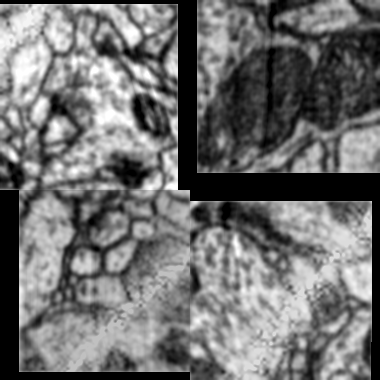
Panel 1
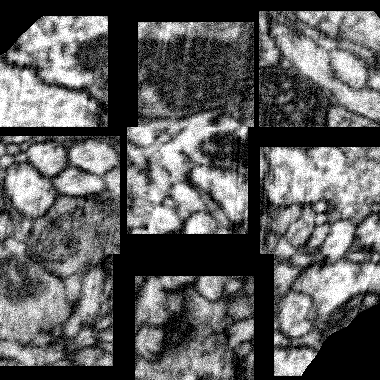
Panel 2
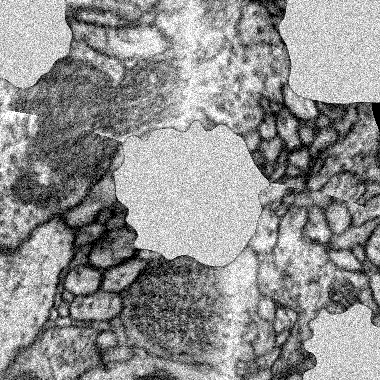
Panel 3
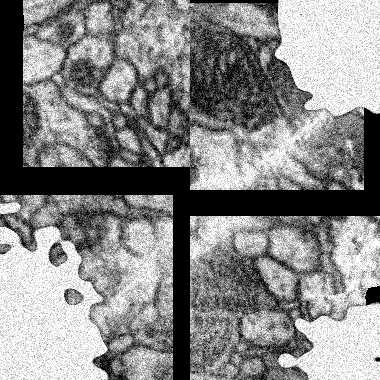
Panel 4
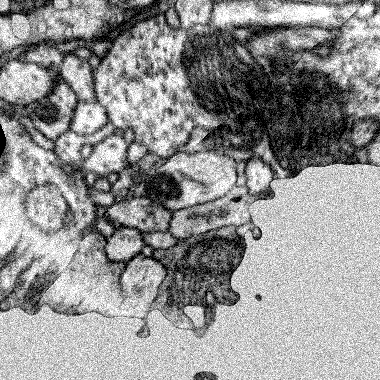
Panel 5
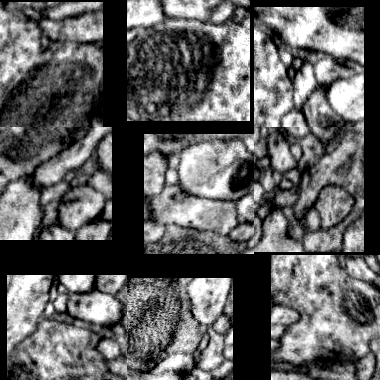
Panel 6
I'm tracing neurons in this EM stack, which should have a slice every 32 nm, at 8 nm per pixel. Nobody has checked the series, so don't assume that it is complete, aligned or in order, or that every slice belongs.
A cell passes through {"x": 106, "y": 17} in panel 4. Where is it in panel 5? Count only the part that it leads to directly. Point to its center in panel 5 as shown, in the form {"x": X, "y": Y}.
{"x": 75, "y": 73}

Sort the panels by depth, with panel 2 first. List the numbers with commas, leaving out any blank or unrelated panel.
2, 4, 1, 3, 6, 5

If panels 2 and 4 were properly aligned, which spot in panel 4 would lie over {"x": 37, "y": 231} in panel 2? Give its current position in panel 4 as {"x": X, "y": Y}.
{"x": 230, "y": 343}

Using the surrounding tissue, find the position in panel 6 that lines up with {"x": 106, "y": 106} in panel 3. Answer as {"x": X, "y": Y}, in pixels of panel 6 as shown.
{"x": 97, "y": 100}

